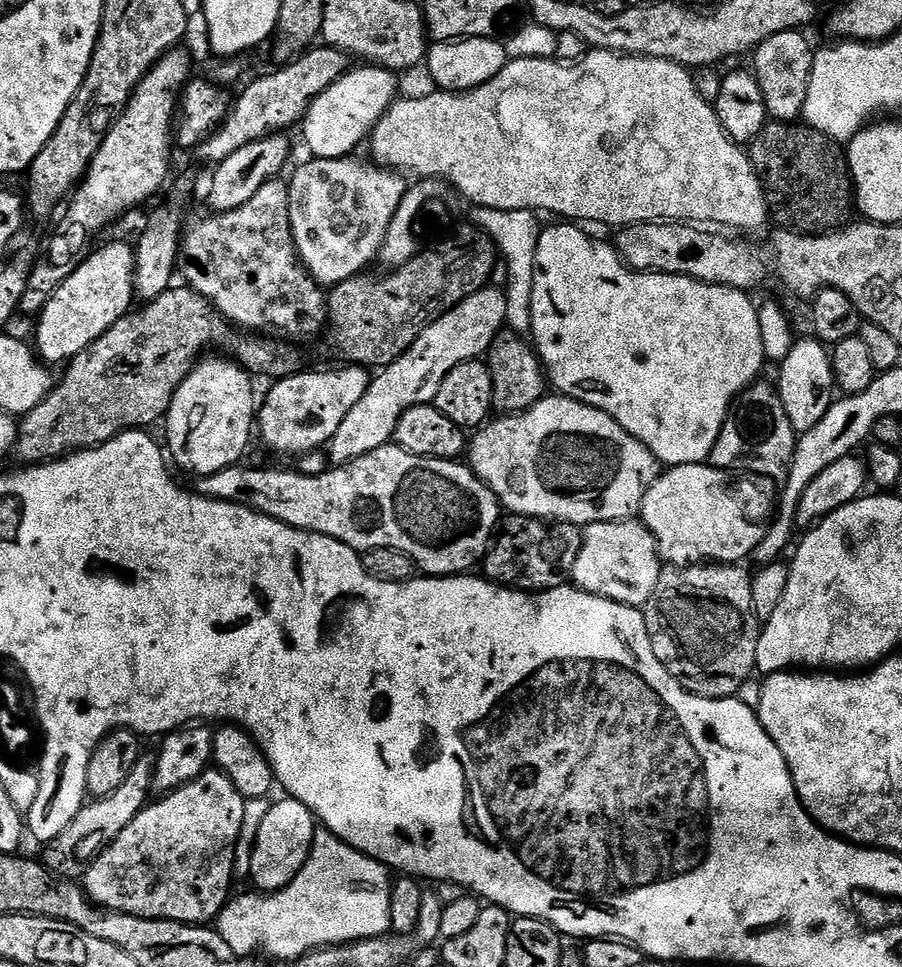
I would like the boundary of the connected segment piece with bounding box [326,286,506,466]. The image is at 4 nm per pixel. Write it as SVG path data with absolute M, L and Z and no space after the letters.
M486 286L426 326L402 358L371 377L366 394L362 394L354 410L346 414L342 426L338 426L334 438L326 446L327 459L336 466L348 464L351 460L362 458L362 454L370 454L370 450L378 450L389 443L395 437L402 414L419 404L432 404L446 374L450 374L454 366L480 360L496 337L501 335L505 324L506 298L503 291L499 287Z

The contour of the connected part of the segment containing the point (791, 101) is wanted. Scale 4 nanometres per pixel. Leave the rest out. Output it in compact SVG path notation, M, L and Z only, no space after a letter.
M800 30L774 34L774 38L759 44L751 57L751 67L762 90L764 105L769 117L777 124L795 124L804 115L814 55L814 47L804 36L807 35Z

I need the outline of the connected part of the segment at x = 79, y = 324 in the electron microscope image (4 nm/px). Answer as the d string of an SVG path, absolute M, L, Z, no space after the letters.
M108 244L101 252L95 252L75 267L74 272L57 284L55 292L43 301L35 347L45 365L71 362L82 350L102 338L114 322L133 311L132 300L136 296L135 251L129 245L127 248L124 244Z

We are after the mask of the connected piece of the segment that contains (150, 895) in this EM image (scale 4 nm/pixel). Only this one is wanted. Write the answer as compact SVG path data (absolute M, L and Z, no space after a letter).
M206 770L200 775L198 780L192 780L185 784L183 788L176 789L175 792L160 798L160 801L149 803L134 818L134 822L130 822L130 826L126 826L117 834L115 840L87 865L88 873L84 876L83 891L86 893L87 899L93 905L99 906L104 910L113 912L122 912L130 916L142 916L146 920L171 920L173 922L195 922L197 925L204 926L209 922L215 921L221 908L225 906L229 899L228 883L234 879L233 860L235 858L235 846L239 838L239 831L242 830L243 806L245 799L241 796L238 789L230 783L228 777L219 770Z

